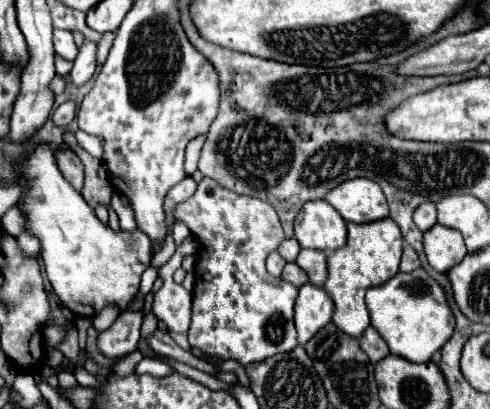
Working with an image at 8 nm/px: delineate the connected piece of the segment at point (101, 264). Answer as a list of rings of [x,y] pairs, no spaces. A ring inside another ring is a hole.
[[[40,144],[32,154],[16,162],[18,184],[24,188],[18,206],[24,214],[24,228],[40,242],[46,278],[56,296],[78,316],[96,316],[106,304],[118,304],[124,312],[136,296],[142,272],[150,266],[150,238],[140,230],[114,232],[104,226],[82,194],[60,174],[50,144]]]

